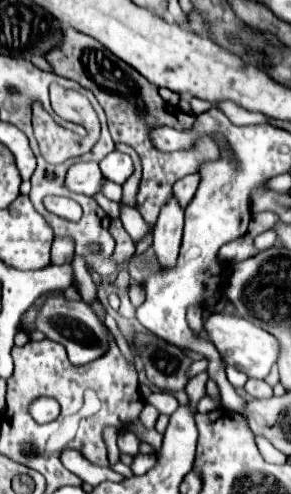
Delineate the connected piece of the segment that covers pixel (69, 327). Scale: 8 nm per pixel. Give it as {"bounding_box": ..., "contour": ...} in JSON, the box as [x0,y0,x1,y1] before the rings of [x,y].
{"bounding_box":[33,291,107,365],"contour":[[[51,291],[45,303],[37,311],[37,319],[33,323],[47,339],[65,345],[69,361],[73,365],[85,365],[107,351],[107,329],[101,327],[101,321],[95,317],[91,307],[83,301],[69,301],[65,299],[63,291]]]}

